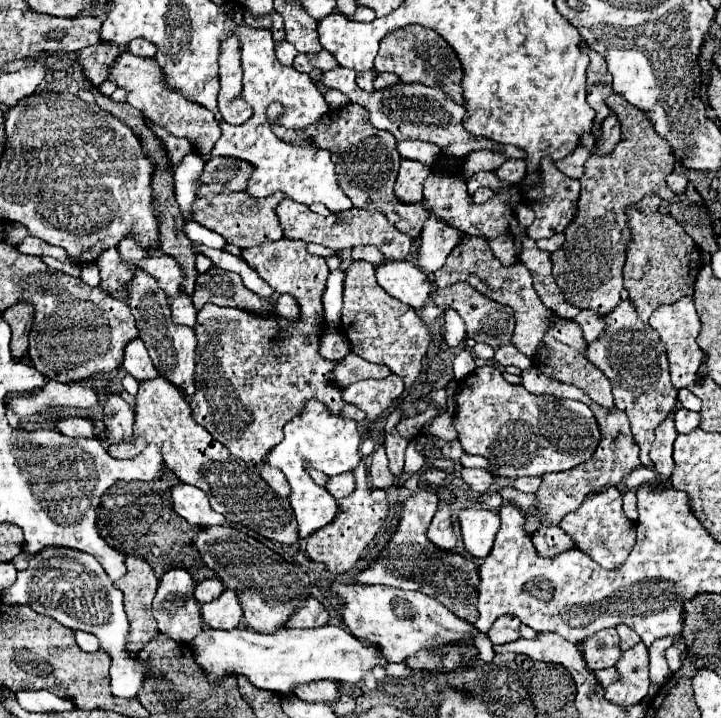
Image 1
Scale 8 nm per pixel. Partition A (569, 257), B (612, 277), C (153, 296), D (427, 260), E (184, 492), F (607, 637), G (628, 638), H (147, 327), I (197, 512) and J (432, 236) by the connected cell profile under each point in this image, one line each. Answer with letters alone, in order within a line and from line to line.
A B
C H
D J
E I
F
G

